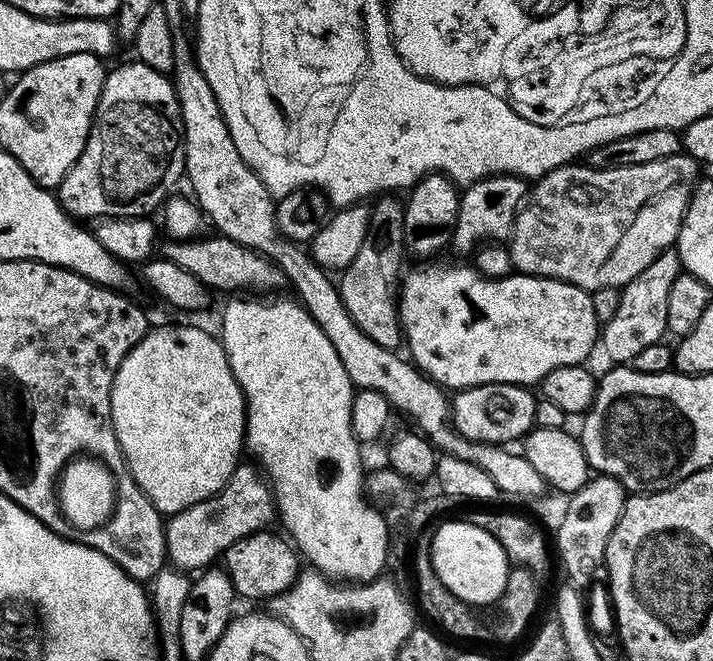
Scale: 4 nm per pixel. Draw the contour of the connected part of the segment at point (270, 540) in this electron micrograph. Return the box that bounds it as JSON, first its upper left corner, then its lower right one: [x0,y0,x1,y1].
[222,532,302,600]

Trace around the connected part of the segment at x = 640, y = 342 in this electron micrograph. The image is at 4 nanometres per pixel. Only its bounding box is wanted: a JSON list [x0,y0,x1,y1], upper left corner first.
[598,250,682,366]

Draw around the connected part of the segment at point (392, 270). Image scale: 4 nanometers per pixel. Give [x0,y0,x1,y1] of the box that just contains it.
[338,194,406,350]

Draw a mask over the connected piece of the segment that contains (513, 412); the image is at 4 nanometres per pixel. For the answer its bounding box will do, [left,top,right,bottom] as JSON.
[450,384,536,446]

